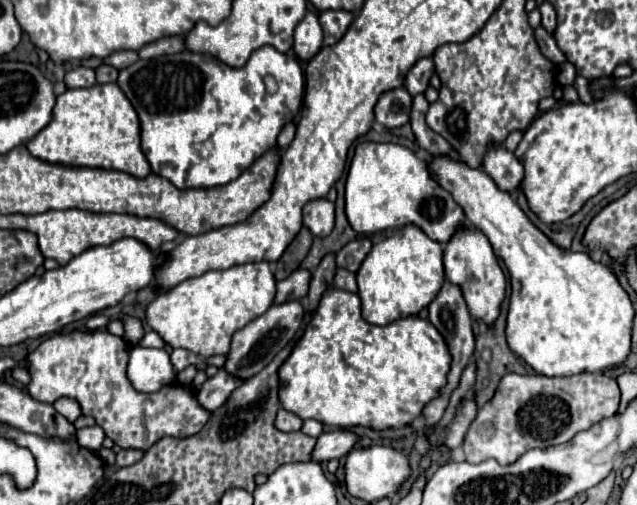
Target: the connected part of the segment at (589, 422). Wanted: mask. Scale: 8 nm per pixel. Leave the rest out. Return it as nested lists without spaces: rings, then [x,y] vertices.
[[[580,372],[574,376],[562,376],[562,378],[548,378],[542,374],[506,374],[500,378],[500,384],[492,396],[480,410],[474,422],[470,424],[462,450],[466,454],[466,462],[484,462],[488,458],[494,458],[498,464],[508,466],[516,462],[524,452],[532,448],[548,448],[554,444],[568,442],[574,434],[592,428],[604,418],[612,418],[618,412],[620,404],[620,388],[614,378],[602,374],[602,372]]]

